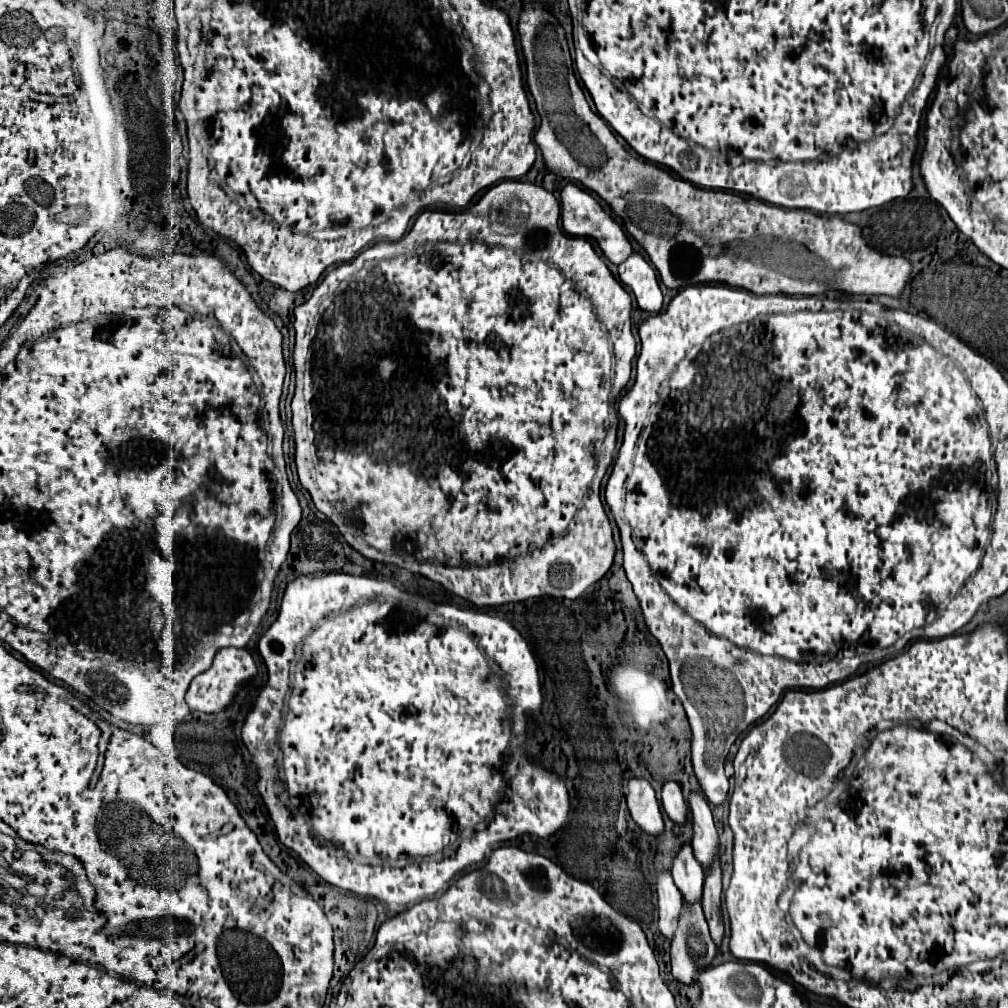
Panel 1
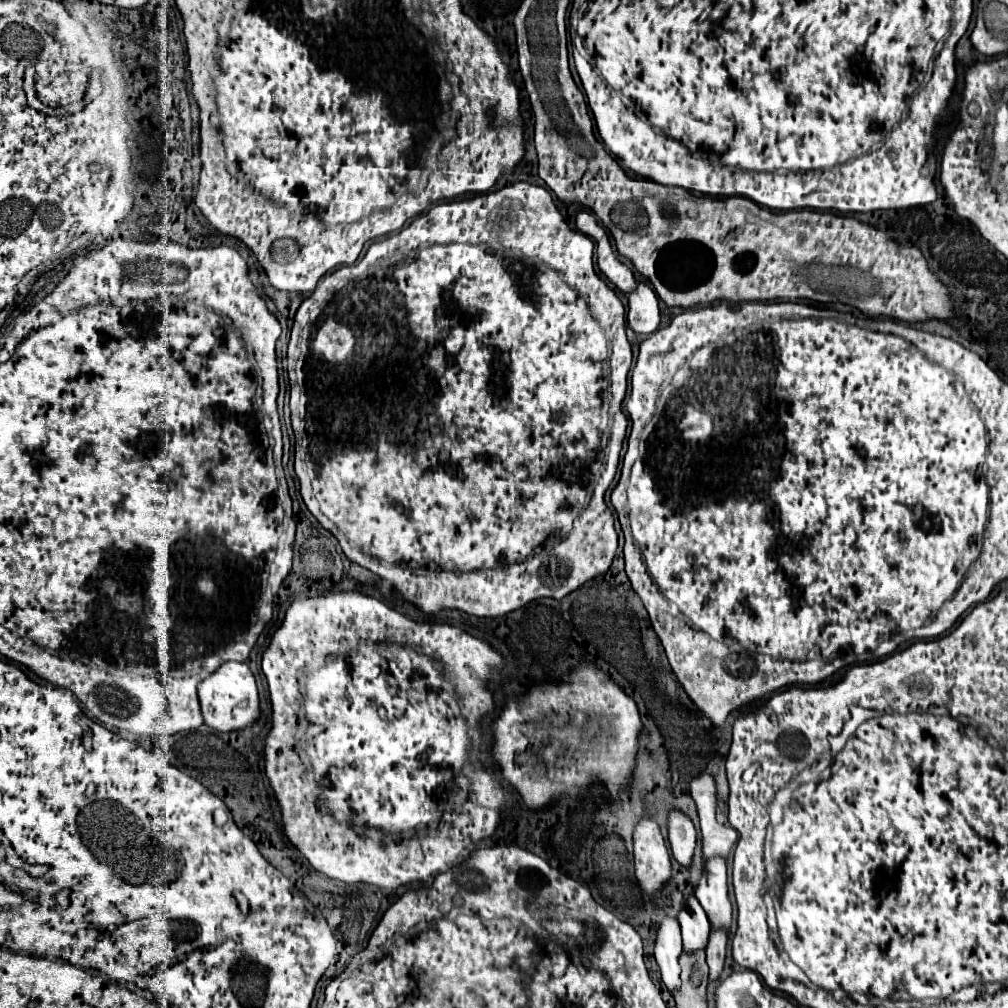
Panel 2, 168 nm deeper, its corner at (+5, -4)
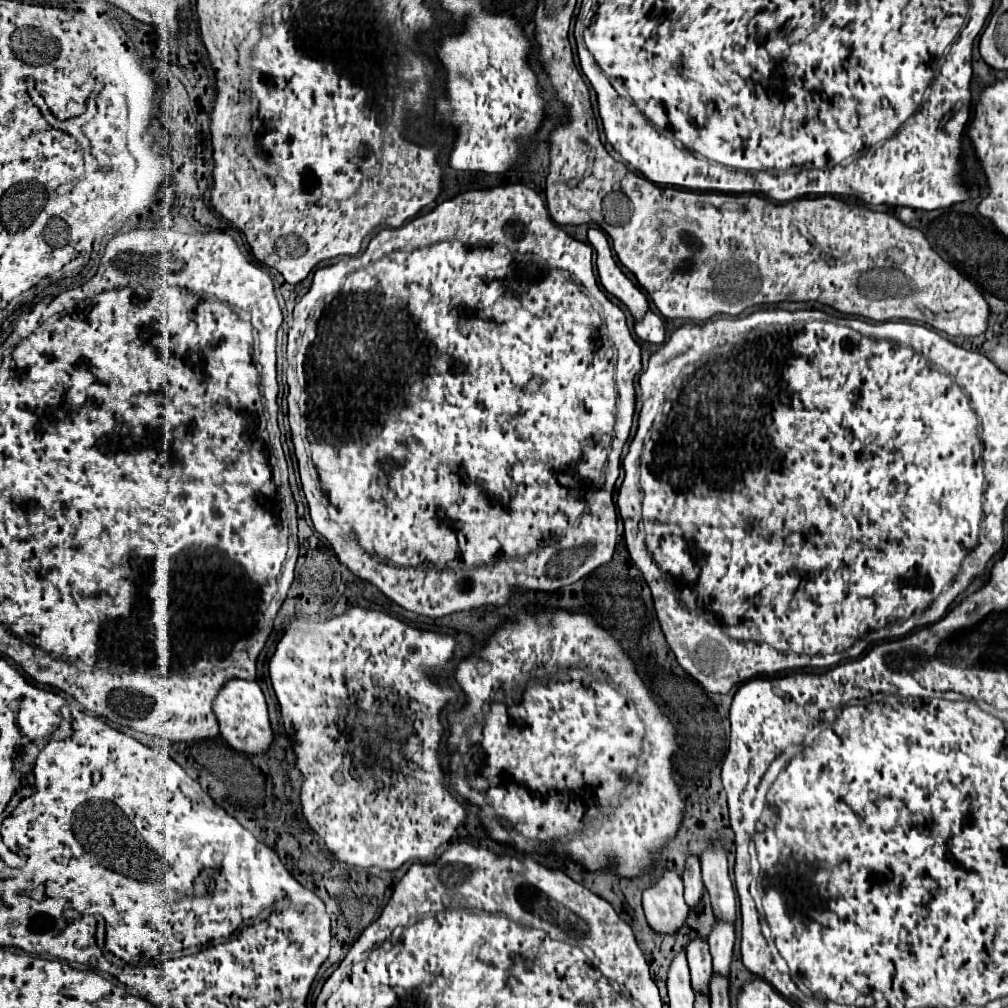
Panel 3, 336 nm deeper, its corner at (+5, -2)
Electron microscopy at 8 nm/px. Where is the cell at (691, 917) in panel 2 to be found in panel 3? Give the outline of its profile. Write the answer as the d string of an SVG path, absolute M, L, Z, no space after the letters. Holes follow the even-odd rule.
M700 935L692 939L686 947L686 957L692 973L692 987L700 993L708 993L708 981L712 975L712 955L706 939Z

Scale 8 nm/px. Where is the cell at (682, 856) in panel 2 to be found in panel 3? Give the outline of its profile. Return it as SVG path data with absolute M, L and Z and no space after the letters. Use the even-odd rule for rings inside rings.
M688 855L686 857L686 867L684 867L684 873L682 873L682 881L684 881L684 897L686 897L686 903L690 907L694 907L700 897L702 897L702 877L700 877L700 859L694 857L694 855Z

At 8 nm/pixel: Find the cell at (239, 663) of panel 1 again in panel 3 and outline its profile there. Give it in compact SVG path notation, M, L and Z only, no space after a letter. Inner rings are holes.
M246 679L226 681L226 685L222 685L222 691L218 691L218 695L214 699L214 715L220 725L220 735L236 751L262 753L272 743L272 729L270 729L270 721L268 721L266 699L256 681L246 681Z

